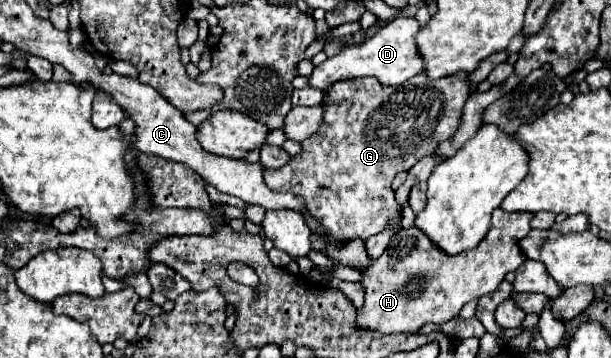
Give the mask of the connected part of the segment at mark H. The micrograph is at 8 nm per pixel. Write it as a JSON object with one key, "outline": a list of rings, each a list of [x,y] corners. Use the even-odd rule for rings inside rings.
{"outline":[[[500,207],[494,209],[488,235],[474,249],[458,255],[440,251],[416,227],[400,229],[390,239],[386,251],[364,269],[362,285],[366,287],[366,301],[358,311],[358,327],[380,333],[418,333],[426,323],[444,323],[456,317],[464,303],[496,291],[504,275],[524,263],[526,255],[518,243],[532,231],[532,217],[534,213],[528,211],[508,213]]]}

